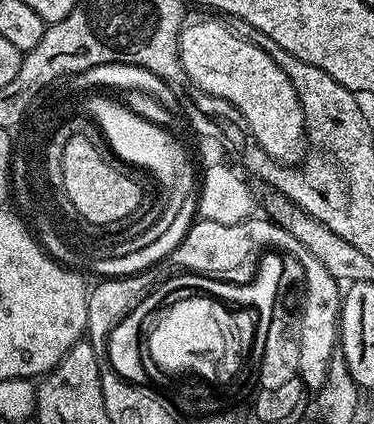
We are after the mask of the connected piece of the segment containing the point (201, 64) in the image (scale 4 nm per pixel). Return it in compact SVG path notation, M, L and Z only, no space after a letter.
M195 20L192 24L190 21L179 32L180 62L190 83L200 93L223 100L234 111L236 108L247 123L250 139L274 160L298 165L308 151L309 141L303 126L303 107L293 82L289 82L285 70L273 62L268 52L241 38L230 23L219 20Z

